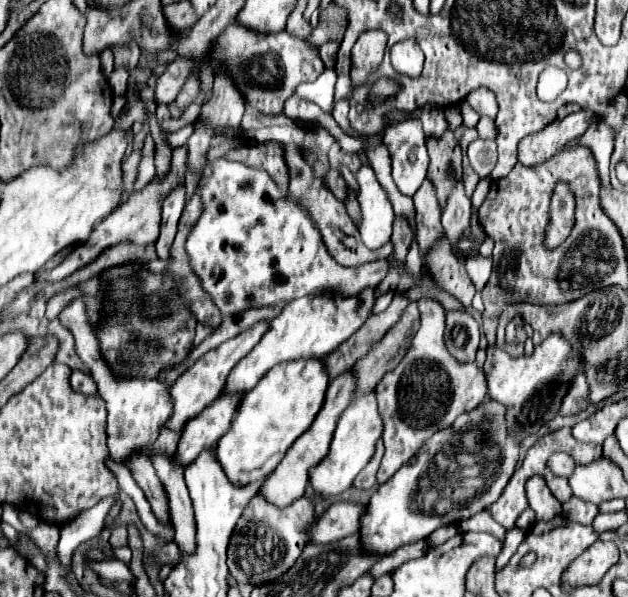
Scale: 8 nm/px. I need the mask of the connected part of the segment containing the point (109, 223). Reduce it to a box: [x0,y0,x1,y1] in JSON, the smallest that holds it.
[37,146,187,282]

